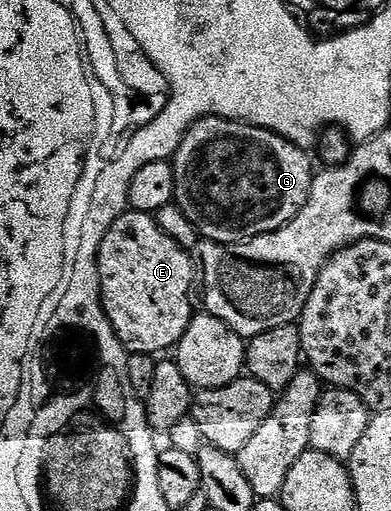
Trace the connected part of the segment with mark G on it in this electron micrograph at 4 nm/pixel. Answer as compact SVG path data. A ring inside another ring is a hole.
M206 116L187 131L173 157L175 170L174 203L193 222L204 241L213 244L239 244L261 234L283 228L303 209L309 198L313 171L304 149L281 138L276 132L243 124L240 120L226 120L220 116Z

